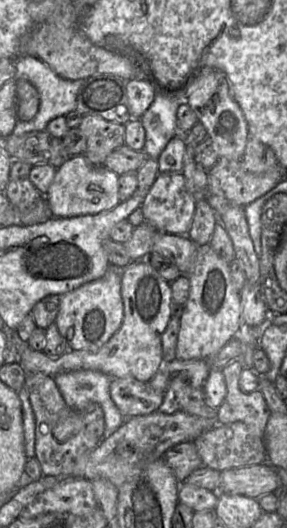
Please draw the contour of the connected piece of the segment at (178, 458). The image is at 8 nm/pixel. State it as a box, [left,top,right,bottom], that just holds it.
[163,441,202,483]

